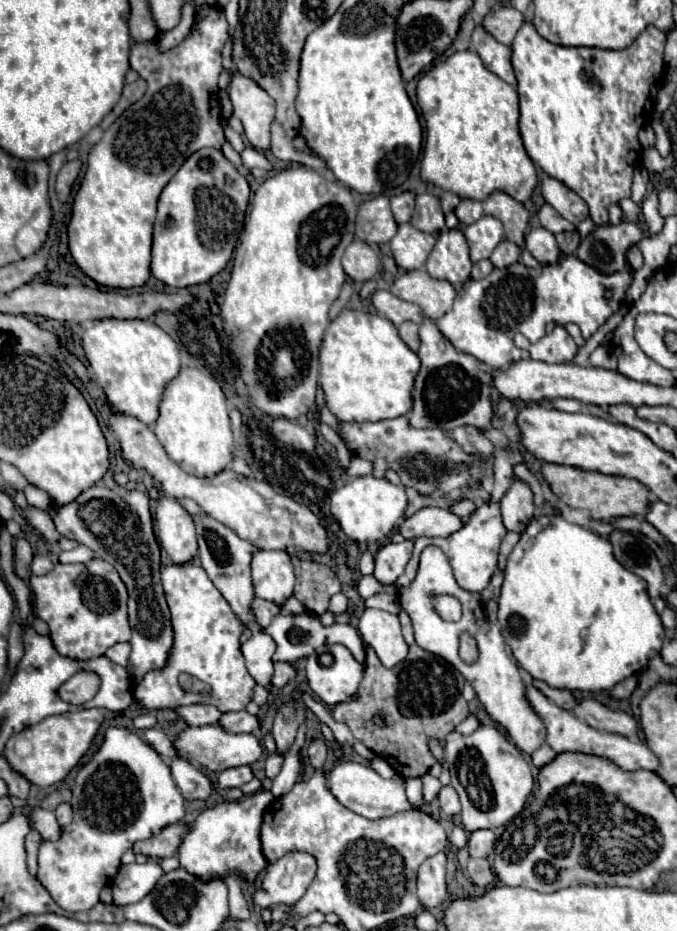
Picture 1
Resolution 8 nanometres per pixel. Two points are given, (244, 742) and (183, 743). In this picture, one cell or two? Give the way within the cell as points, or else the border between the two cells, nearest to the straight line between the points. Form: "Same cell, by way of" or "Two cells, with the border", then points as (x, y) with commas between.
Same cell, by way of (196, 736)

